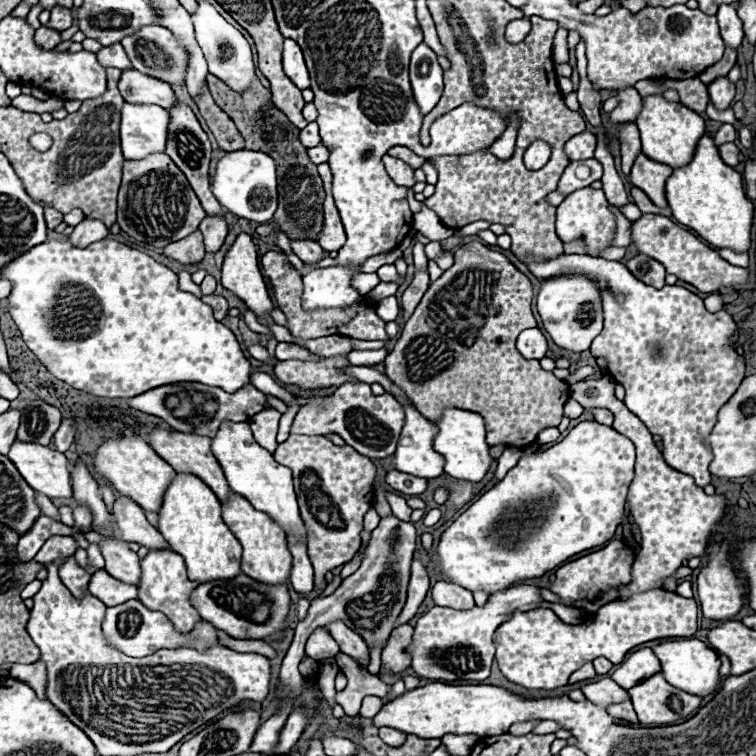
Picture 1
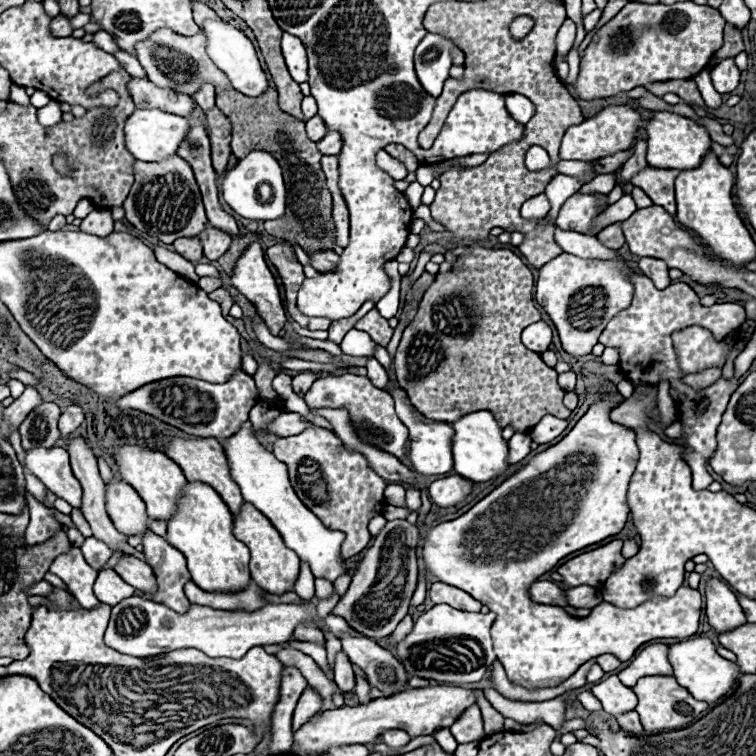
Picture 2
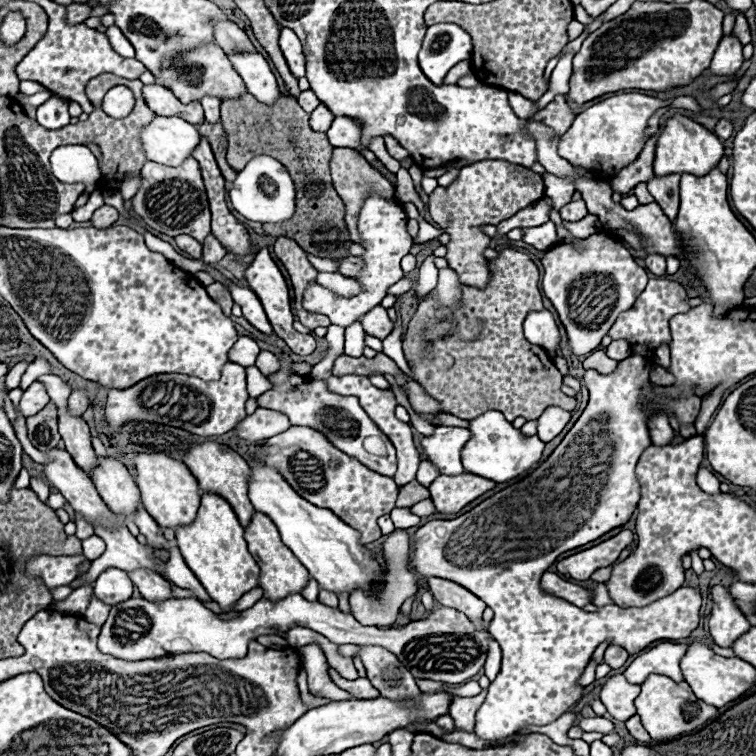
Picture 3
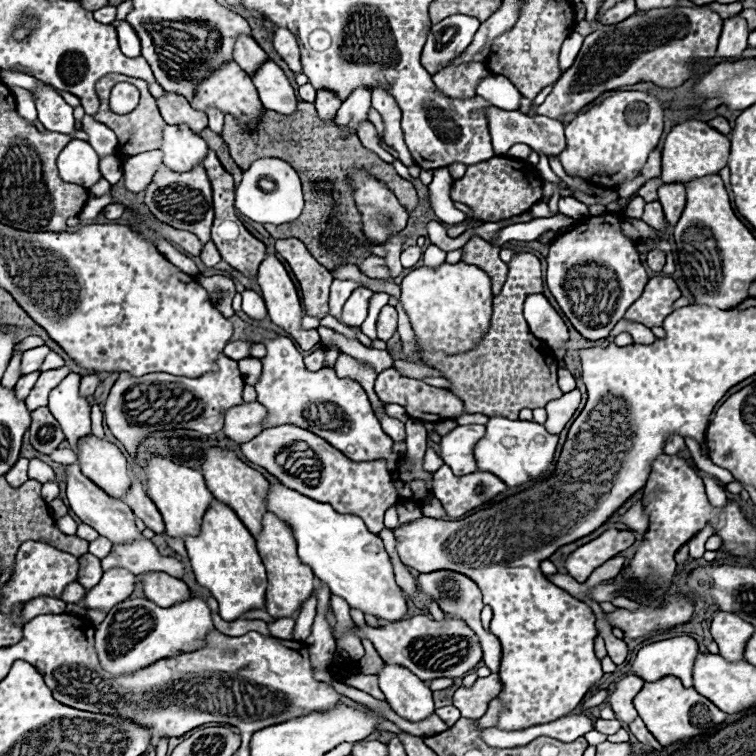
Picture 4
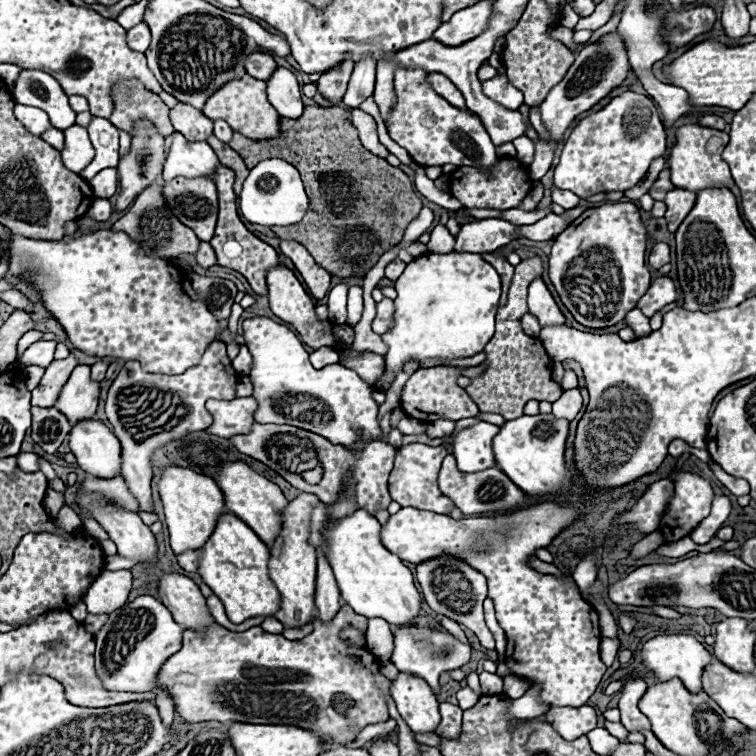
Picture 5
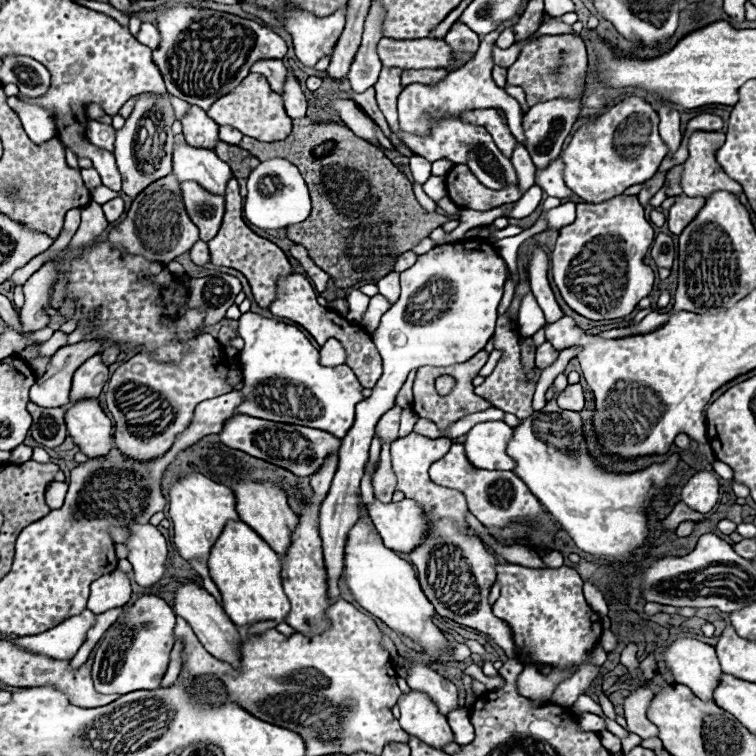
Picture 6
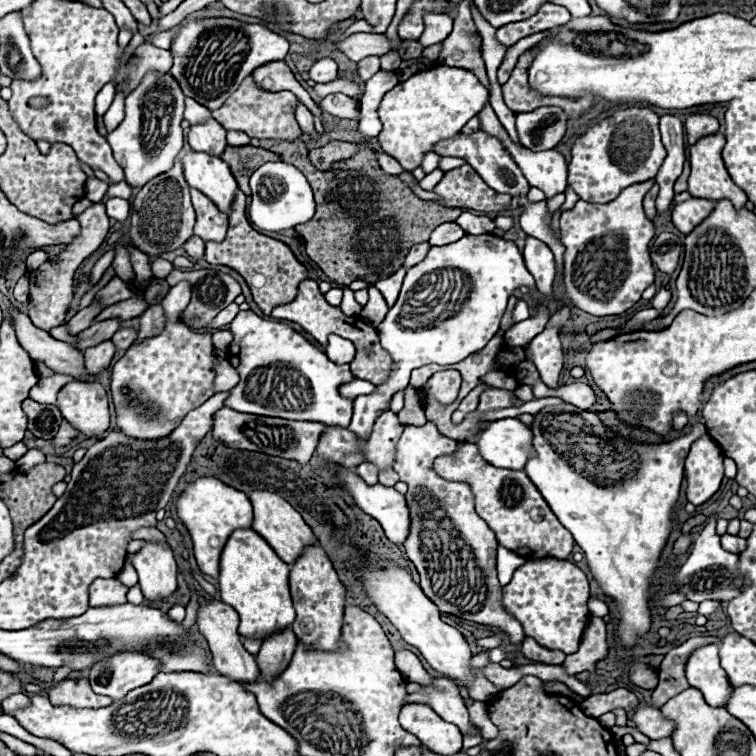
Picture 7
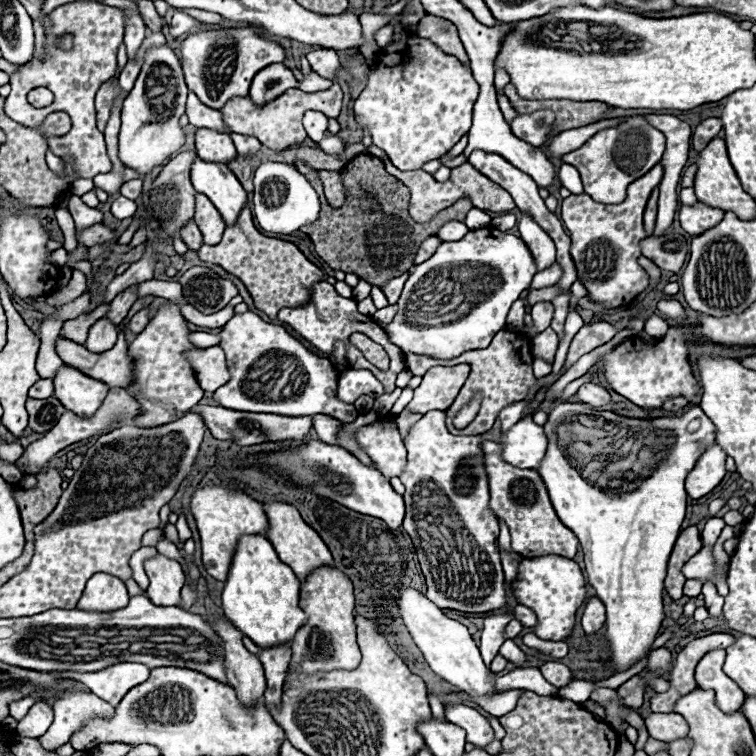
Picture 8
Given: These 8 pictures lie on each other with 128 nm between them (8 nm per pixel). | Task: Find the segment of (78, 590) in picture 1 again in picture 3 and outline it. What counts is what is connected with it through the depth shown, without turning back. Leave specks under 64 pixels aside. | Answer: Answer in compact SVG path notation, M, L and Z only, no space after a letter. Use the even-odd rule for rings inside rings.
M36 556L28 560L28 574L40 576L48 588L66 586L80 574L84 556ZM92 595L88 609L83 616L88 622L102 626L106 622L111 608L112 606L104 604Z

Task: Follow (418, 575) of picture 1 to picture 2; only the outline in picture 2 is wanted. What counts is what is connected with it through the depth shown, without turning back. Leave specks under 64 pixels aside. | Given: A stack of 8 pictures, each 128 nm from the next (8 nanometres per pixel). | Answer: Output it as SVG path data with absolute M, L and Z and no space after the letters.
M420 576L420 578L418 578L418 584L416 584L416 590L414 590L414 596L412 596L412 600L410 600L410 604L412 604L412 606L418 606L418 604L424 602L424 598L426 598L426 580L424 580L424 576Z

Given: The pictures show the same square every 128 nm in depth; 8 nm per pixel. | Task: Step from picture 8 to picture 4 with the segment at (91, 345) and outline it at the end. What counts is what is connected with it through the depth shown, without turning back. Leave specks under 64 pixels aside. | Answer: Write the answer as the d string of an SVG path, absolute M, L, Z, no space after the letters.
M68 374L52 392L50 392L50 412L58 418L70 448L76 450L78 442L90 434L90 406L88 400L78 394L80 376Z

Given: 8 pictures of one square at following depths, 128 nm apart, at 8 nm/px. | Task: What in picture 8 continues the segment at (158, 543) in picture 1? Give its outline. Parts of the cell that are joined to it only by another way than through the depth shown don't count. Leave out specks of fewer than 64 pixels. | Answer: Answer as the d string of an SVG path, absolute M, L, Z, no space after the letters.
M62 366L54 376L54 396L62 402L62 406L74 414L94 414L98 406L102 406L106 398L108 386L104 382L92 380L90 376Z

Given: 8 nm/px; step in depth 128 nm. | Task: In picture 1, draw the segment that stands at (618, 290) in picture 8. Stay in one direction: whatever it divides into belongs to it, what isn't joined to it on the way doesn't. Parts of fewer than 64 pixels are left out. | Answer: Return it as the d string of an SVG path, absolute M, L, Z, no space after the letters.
M560 276L554 280L542 282L542 288L536 296L536 308L542 318L544 330L552 340L570 352L584 352L590 348L590 342L602 330L602 302L596 282L584 276Z

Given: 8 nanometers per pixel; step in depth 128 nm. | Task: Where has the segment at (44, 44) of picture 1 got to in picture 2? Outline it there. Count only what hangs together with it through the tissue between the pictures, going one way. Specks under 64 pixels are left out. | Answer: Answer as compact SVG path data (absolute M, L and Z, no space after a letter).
M56 16L56 18L52 18L52 22L50 22L50 32L52 32L54 36L58 36L58 38L70 36L70 34L72 34L70 20L68 20L66 16Z

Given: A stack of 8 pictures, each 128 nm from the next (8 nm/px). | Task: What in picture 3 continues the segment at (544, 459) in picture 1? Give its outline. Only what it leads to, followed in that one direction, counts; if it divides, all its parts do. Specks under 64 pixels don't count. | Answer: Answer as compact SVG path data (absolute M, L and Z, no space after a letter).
M628 356L626 360L618 362L618 368L616 372L608 374L608 376L602 376L598 374L596 370L586 370L584 374L584 382L590 390L590 402L586 406L586 410L582 412L582 416L578 418L578 422L572 426L572 430L564 436L564 440L556 446L556 450L544 460L540 462L540 466L536 470L532 470L526 478L522 478L520 482L516 484L510 484L508 488L496 492L494 496L486 498L482 504L478 504L476 508L472 508L470 512L454 518L454 520L430 520L428 524L420 526L418 532L414 534L414 556L410 560L412 568L416 572L420 572L422 576L436 576L436 578L444 578L444 580L450 580L450 582L458 582L460 586L466 586L466 590L470 590L472 594L476 594L478 598L482 598L486 602L488 608L494 610L494 618L488 626L488 632L492 634L492 638L500 644L502 648L502 668L500 668L500 674L498 678L490 684L488 688L488 694L486 694L486 700L484 704L478 708L478 714L476 714L476 734L480 738L506 738L510 734L516 734L520 728L528 726L528 724L536 724L536 726L544 726L548 722L554 722L556 718L560 718L564 712L568 712L568 708L572 704L578 702L578 698L582 696L582 688L576 686L576 680L580 678L580 674L584 672L586 664L590 662L590 656L592 652L606 640L610 640L610 644L616 644L616 646L622 646L628 650L628 654L636 654L640 652L644 646L648 646L650 642L654 640L678 640L678 638L688 638L692 634L692 630L698 628L698 622L700 622L700 592L696 588L678 588L674 594L670 596L664 596L648 606L642 606L642 608L618 608L616 604L608 604L608 606L602 606L594 612L584 612L572 604L568 604L566 600L560 600L556 596L550 596L550 594L544 594L540 590L540 576L548 570L548 566L552 566L556 562L556 558L562 554L562 552L568 552L572 548L578 548L578 546L584 546L600 536L604 536L606 532L610 532L612 528L618 528L622 524L628 522L628 518L632 516L632 512L636 510L636 504L640 500L640 486L638 486L638 480L636 480L636 474L634 474L634 468L636 468L636 462L640 458L640 454L644 452L646 446L650 446L650 436L648 436L648 428L646 428L646 420L648 420L648 410L640 404L640 390L642 386L648 382L648 374L650 374L650 362L642 356Z

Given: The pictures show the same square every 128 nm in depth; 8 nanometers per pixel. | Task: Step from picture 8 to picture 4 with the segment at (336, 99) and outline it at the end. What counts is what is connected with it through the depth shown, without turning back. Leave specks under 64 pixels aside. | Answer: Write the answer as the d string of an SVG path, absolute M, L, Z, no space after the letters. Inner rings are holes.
M232 60L226 62L222 66L218 66L218 70L212 70L212 74L208 74L194 92L194 98L190 100L190 104L198 110L206 110L208 106L214 106L218 110L222 110L224 114L232 114L238 122L242 122L244 126L254 126L256 122L260 122L262 118L262 102L258 98L258 92L250 80L250 76ZM362 122L362 124L360 124L360 128L358 128L358 138L360 138L360 142L362 142L368 150L372 150L374 154L378 154L384 162L392 164L392 162L396 160L392 154L388 154L388 152L380 146L380 140L378 140L378 134L376 134L376 128L374 128L370 122Z

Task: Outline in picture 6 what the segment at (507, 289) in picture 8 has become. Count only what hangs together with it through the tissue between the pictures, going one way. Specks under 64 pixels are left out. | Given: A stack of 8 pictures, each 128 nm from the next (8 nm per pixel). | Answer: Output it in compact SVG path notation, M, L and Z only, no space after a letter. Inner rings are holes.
M470 240L470 242L456 242L456 244L442 244L432 248L430 252L418 256L416 264L400 274L400 298L392 304L392 308L382 316L380 326L374 332L374 344L378 346L382 358L384 358L384 374L378 380L378 384L372 388L372 396L362 400L356 406L356 420L354 426L348 430L346 438L342 440L342 450L338 452L338 468L332 480L332 488L328 496L322 502L320 508L320 526L322 532L322 548L324 548L324 566L326 566L326 578L328 578L328 598L334 602L338 598L338 578L342 574L344 566L344 546L346 536L354 522L360 516L360 478L364 474L364 466L368 462L368 450L374 436L374 426L380 420L380 416L394 406L396 394L402 388L406 376L410 370L420 366L450 366L470 360L474 354L478 354L486 342L494 334L496 326L496 308L502 298L502 288L508 278L508 268L504 260L496 254L494 246L482 240ZM530 291L521 301L517 319L518 331L523 337L531 337L545 324L544 314Z

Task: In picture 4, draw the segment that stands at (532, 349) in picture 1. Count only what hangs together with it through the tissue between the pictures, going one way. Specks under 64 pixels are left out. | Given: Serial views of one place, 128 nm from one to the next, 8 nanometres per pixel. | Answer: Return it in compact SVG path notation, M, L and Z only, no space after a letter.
M532 294L524 302L524 318L530 326L530 332L546 342L552 350L562 346L568 340L568 328L560 314L550 306L542 294Z

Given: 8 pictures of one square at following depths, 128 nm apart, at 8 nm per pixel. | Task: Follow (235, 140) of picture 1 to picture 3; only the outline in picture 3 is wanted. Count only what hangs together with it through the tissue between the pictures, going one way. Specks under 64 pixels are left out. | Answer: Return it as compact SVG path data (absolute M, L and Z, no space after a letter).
M218 120L216 124L210 124L210 122L204 122L200 126L200 134L208 138L210 146L212 146L212 152L216 156L216 162L218 162L218 168L222 170L222 176L226 182L234 182L234 176L236 176L236 170L232 170L226 162L226 134L224 134L224 128L222 128L222 122Z

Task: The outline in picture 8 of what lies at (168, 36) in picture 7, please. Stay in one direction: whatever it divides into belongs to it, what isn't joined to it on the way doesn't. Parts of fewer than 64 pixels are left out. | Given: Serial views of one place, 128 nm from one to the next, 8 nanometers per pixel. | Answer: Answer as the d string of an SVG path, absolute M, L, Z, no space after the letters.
M174 12L174 20L170 20L170 28L168 28L168 36L170 38L178 38L186 32L194 32L198 28L198 20L182 14L182 12Z

